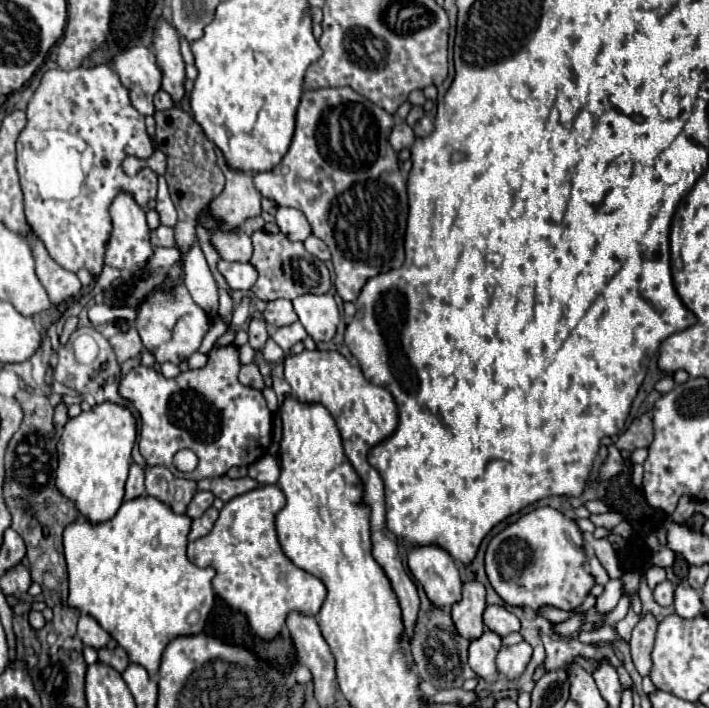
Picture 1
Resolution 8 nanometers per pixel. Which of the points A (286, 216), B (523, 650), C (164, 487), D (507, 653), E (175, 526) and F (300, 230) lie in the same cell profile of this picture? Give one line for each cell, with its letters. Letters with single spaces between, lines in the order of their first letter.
A F
B D
C
E

